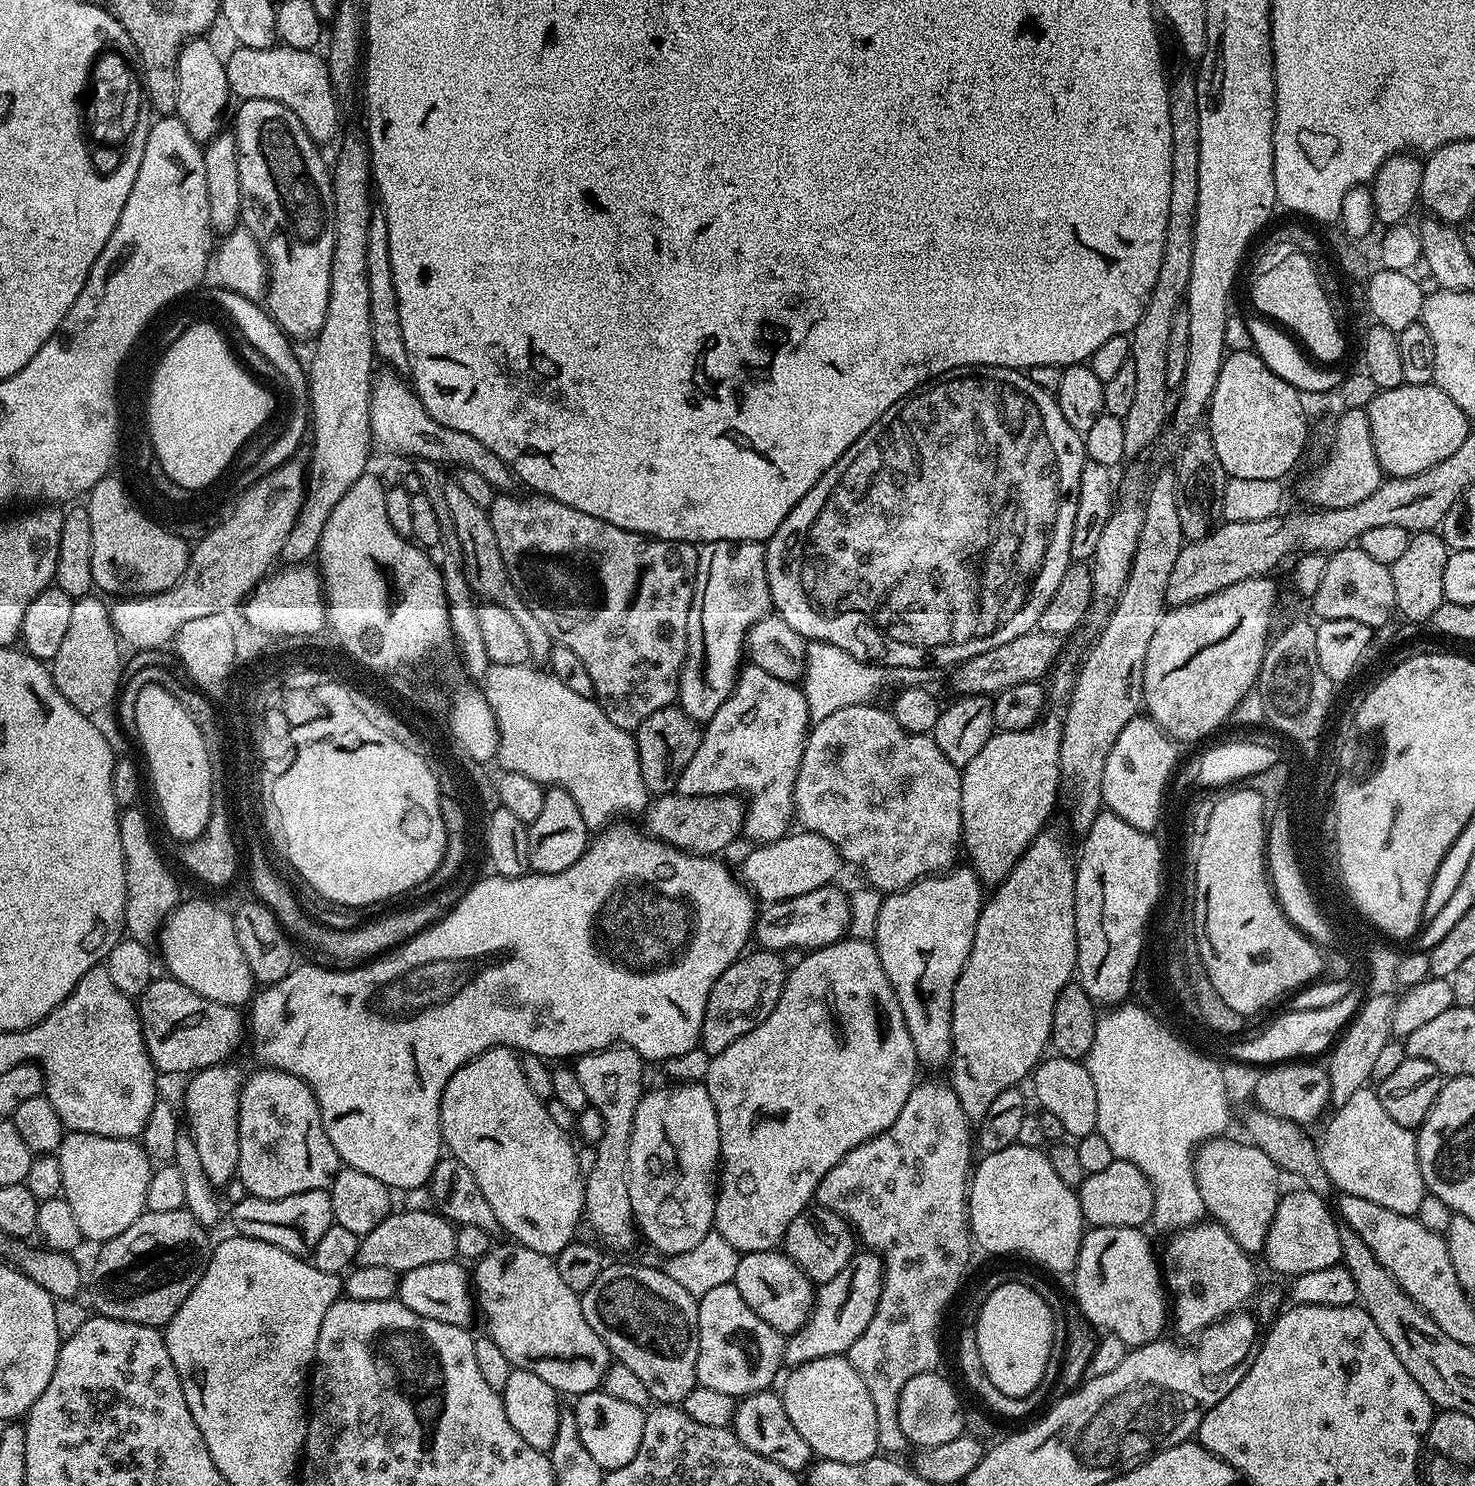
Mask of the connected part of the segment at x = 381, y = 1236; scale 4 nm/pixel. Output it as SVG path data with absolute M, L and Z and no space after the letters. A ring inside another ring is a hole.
M393 1210L374 1230L360 1237L356 1264L359 1266L386 1266L403 1274L414 1266L430 1266L430 1262L446 1262L456 1256L456 1228L435 1210Z

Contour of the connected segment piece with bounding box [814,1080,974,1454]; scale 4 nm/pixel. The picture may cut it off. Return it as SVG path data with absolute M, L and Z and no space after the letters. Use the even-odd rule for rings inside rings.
M928 1080L924 1084L923 1081L917 1083L913 1088L910 1098L906 1098L906 1106L902 1106L902 1114L898 1114L898 1118L894 1118L892 1125L882 1134L878 1134L874 1138L862 1142L854 1150L850 1150L850 1154L846 1154L846 1158L842 1158L842 1162L838 1162L838 1166L834 1166L834 1170L830 1170L830 1174L826 1174L826 1178L822 1178L814 1197L815 1203L819 1207L838 1214L847 1222L855 1232L857 1241L867 1251L876 1253L884 1264L882 1294L878 1298L874 1318L870 1318L870 1326L866 1326L866 1330L862 1330L858 1342L854 1342L854 1346L850 1346L846 1355L854 1366L854 1370L858 1370L862 1382L866 1382L866 1390L870 1390L870 1398L874 1402L874 1414L876 1415L876 1442L888 1454L909 1451L908 1439L906 1434L902 1434L902 1426L898 1422L898 1402L902 1398L902 1390L906 1386L906 1382L910 1382L910 1378L923 1372L933 1371L937 1367L936 1363L940 1360L940 1344L936 1341L936 1331L940 1328L940 1315L943 1314L944 1307L951 1302L952 1295L955 1294L956 1287L960 1284L960 1275L963 1274L964 1267L968 1264L968 1251L974 1248L974 1241L968 1226L968 1185L970 1183L972 1148L974 1152L974 1128L966 1118L966 1114L962 1110L962 1102L958 1102L951 1083L939 1084L936 1080Z

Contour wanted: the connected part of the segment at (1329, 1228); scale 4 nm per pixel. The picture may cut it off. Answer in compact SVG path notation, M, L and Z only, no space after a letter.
M1285 1191L1281 1195L1262 1253L1269 1266L1287 1278L1310 1274L1310 1270L1326 1270L1326 1266L1341 1263L1341 1225L1330 1204L1327 1204L1329 1201L1317 1192L1303 1191Z

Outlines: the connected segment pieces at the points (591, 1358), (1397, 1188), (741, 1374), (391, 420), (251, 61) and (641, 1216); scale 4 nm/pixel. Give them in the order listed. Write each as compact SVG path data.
M507 1242L493 1247L492 1251L475 1261L470 1272L474 1289L474 1304L484 1315L483 1331L494 1342L498 1342L498 1350L506 1354L513 1368L528 1368L542 1382L550 1382L557 1393L575 1398L595 1392L604 1383L604 1375L610 1363L610 1353L607 1346L590 1330L590 1322L582 1314L580 1296L566 1282L562 1282L558 1274L558 1266L553 1257L538 1254L538 1250L530 1250L515 1242Z
M1364 1087L1356 1091L1346 1101L1346 1106L1335 1109L1331 1113L1332 1121L1324 1128L1324 1141L1319 1141L1320 1161L1326 1170L1333 1189L1345 1196L1366 1198L1366 1202L1374 1202L1378 1206L1386 1206L1386 1210L1394 1210L1394 1214L1415 1216L1418 1206L1422 1206L1422 1198L1426 1195L1422 1170L1418 1166L1418 1150L1416 1149L1416 1132L1406 1126L1398 1126L1390 1114L1386 1114L1380 1101L1379 1091Z
M735 1283L717 1286L699 1297L698 1310L698 1362L696 1383L701 1388L718 1390L743 1398L755 1392L767 1392L781 1375L784 1364L785 1337L774 1330L738 1294Z
M384 370L381 376L379 373L375 377L370 402L370 426L372 442L377 449L385 448L400 456L429 460L441 466L456 464L457 469L475 470L482 474L482 478L486 478L486 482L490 482L494 490L508 490L514 484L512 472L504 465L502 458L490 450L490 446L478 442L478 438L470 438L470 434L462 434L462 430L450 430L450 426L439 424L434 417L429 416L413 385L395 371Z
M236 46L233 49L226 56L224 66L228 91L233 97L240 96L241 101L273 100L286 106L286 110L294 110L302 126L306 126L306 134L310 134L317 145L324 146L327 140L337 139L336 127L340 124L340 110L336 106L338 97L328 77L328 66L323 55L316 56L315 51L294 50L283 46Z
M669 1083L669 1088L645 1091L634 1114L630 1134L630 1166L628 1189L630 1206L639 1231L665 1257L694 1250L695 1246L713 1231L716 1219L716 1193L720 1168L720 1135L718 1114L703 1083Z

